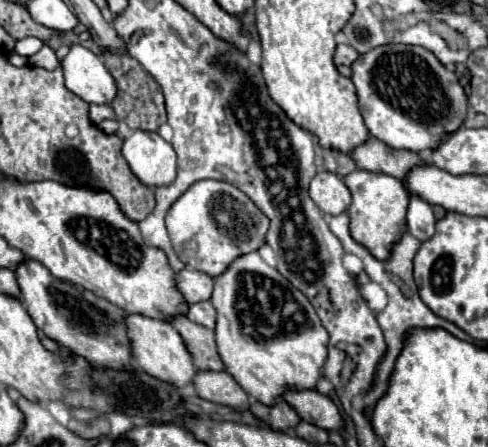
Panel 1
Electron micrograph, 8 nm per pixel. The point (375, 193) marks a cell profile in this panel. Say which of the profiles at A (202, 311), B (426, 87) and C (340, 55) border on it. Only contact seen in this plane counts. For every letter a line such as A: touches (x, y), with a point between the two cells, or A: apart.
A: apart
B: apart
C: apart

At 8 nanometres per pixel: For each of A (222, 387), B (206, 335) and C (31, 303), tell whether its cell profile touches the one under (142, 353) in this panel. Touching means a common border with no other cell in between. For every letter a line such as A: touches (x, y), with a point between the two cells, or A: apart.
A: touches (192, 377)
B: touches (184, 343)
C: touches (128, 340)

